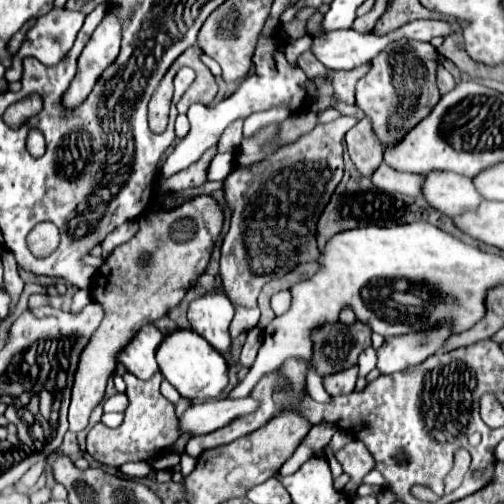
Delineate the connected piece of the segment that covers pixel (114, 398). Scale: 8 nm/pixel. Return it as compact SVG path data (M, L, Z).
M115 393L115 395L111 395L111 397L103 403L103 409L105 409L105 413L109 413L109 411L123 413L123 411L127 409L127 395L125 395L125 393Z

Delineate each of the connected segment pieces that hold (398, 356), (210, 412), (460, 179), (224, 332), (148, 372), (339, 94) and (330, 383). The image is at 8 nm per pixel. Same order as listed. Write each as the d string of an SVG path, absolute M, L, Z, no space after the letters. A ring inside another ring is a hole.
M445 327L435 331L387 337L385 343L377 349L377 369L381 375L403 371L411 365L423 363L429 355L437 353L439 347L449 339L449 331Z
M221 397L207 403L197 403L191 405L179 419L181 431L191 431L193 435L207 435L229 425L239 417L247 417L255 413L259 407L261 401L253 397L243 397L243 399Z
M435 171L427 175L423 187L423 199L449 217L475 211L483 197L475 189L469 177Z
M201 295L197 297L187 311L191 329L207 339L229 365L235 365L231 357L231 335L229 323L233 319L233 303L225 295Z
M147 325L119 355L119 363L123 363L127 371L131 371L135 377L149 381L155 373L159 373L155 355L161 343L163 343L163 333L155 325Z
M361 65L351 71L331 71L329 75L333 77L333 89L335 89L335 99L347 105L355 103L355 85L357 81L369 71L369 65Z
M351 367L349 371L341 371L339 375L331 375L331 379L323 379L323 385L329 395L347 395L353 393L357 381L357 367Z

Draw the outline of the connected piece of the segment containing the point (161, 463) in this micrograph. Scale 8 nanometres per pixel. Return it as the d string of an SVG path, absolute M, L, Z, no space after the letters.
M167 453L167 455L159 455L159 459L155 459L155 463L151 463L151 467L155 471L173 469L177 463L179 463L179 453Z

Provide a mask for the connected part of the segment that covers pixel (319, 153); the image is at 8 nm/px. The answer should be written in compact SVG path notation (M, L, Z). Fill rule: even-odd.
M339 117L333 123L317 125L311 133L279 149L269 159L263 159L251 167L237 167L229 173L223 195L231 211L231 227L223 237L221 247L221 281L223 287L227 287L229 299L233 303L255 307L257 297L267 281L287 275L297 265L317 261L321 257L317 247L317 221L343 177L343 137L355 123L357 119L353 117Z

